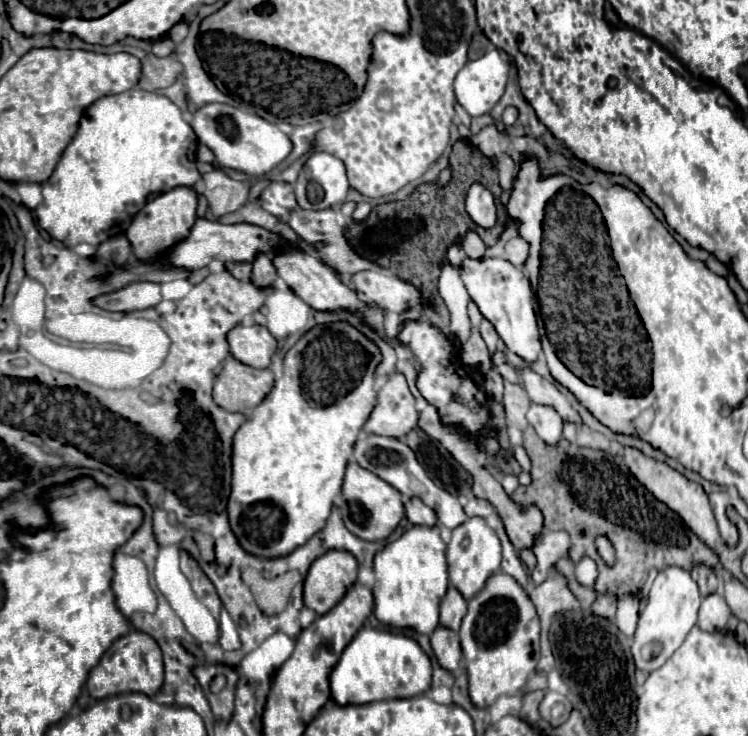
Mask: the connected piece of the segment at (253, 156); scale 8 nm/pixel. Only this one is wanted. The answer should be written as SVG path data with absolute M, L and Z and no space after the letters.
M211 102L197 108L191 118L191 128L197 134L199 142L215 154L217 162L223 168L231 168L249 176L267 174L279 162L283 162L293 148L287 134L283 134L275 124L263 120L257 114L247 114L235 106L221 102Z

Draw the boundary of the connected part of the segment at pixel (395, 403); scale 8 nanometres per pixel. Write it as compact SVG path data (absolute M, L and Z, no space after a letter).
M395 372L381 388L377 404L365 422L365 430L369 434L401 438L417 426L417 420L419 412L415 408L415 396L407 386L405 376Z

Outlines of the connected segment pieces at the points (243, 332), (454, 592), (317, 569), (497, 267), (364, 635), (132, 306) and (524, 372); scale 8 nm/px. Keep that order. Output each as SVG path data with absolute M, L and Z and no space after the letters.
M235 326L229 336L231 354L253 368L269 368L271 356L277 350L277 340L265 326Z
M449 586L445 598L441 600L441 614L439 622L451 630L459 630L459 624L467 612L467 600L461 596L461 592L453 586Z
M331 550L319 556L305 576L303 602L319 616L327 614L355 584L357 560L347 550Z
M465 258L461 264L461 280L473 302L479 306L481 314L495 326L505 346L527 362L537 360L541 352L541 342L533 308L533 290L527 276L505 258Z
M365 626L351 640L331 672L331 696L337 704L367 704L371 700L411 698L431 688L431 660L417 640Z
M135 282L119 292L99 296L93 302L111 312L143 310L161 302L161 286L155 282Z
M521 368L517 370L519 378L521 378L521 386L527 390L527 394L531 396L533 402L537 404L547 404L547 406L553 406L563 420L569 420L569 422L575 422L579 424L581 418L579 414L571 408L569 400L547 380L543 380L537 372L533 372L531 368Z

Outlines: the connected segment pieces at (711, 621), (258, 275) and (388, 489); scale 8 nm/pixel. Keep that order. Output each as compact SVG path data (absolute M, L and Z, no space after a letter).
M717 592L709 594L703 598L701 608L699 608L699 622L697 626L703 628L705 632L715 632L715 630L723 630L727 620L731 616L731 610L725 602L725 598Z
M259 252L255 256L255 260L253 260L253 276L251 276L251 280L259 288L265 288L275 278L277 278L277 272L275 272L275 266L271 264L271 252Z
M351 462L347 466L347 472L345 472L345 494L343 494L343 500L347 502L345 526L355 536L359 536L363 540L369 540L369 542L385 540L397 528L401 518L405 516L401 494L391 484L387 484L385 480L381 480L379 476L375 476L373 472L361 468L355 462Z

